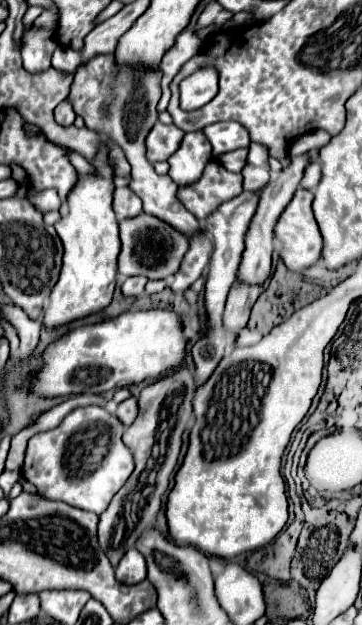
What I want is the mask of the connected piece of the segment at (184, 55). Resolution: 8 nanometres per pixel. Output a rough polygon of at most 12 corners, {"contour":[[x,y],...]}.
{"contour":[[184,29],[162,57],[162,99],[170,101],[170,81],[202,47],[196,29]]}

